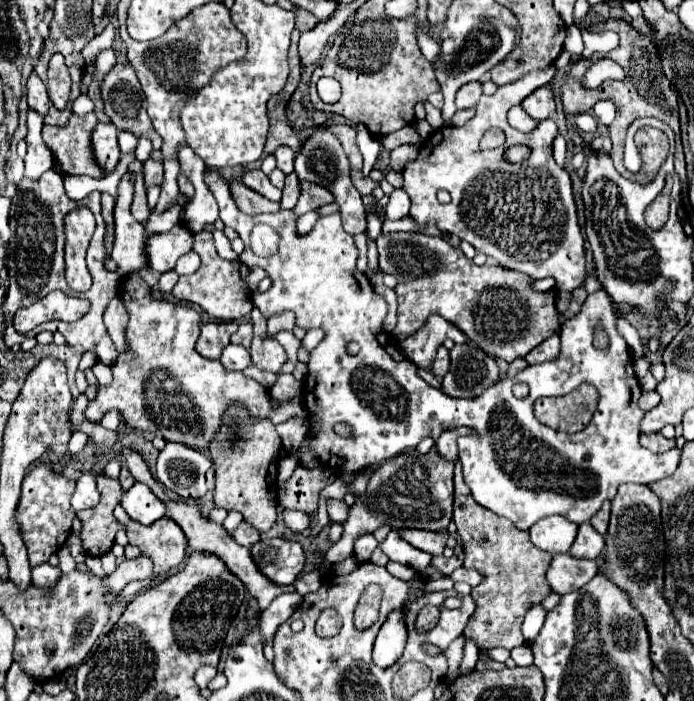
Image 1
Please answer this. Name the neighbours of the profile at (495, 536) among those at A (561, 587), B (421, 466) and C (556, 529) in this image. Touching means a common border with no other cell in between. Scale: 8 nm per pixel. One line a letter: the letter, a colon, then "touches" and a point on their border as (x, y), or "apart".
A: touches (546, 574)
B: touches (453, 492)
C: touches (536, 545)

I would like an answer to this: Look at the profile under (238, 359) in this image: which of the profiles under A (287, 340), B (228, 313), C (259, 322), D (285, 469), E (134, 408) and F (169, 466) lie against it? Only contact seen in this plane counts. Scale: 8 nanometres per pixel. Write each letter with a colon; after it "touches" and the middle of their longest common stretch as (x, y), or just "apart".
A: apart
B: apart
C: apart
D: apart
E: touches (228, 369)
F: apart

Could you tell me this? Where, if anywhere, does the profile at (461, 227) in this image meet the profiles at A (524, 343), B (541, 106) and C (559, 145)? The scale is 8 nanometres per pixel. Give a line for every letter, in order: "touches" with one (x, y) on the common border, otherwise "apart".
A: touches (513, 269)
B: touches (531, 92)
C: touches (552, 152)

